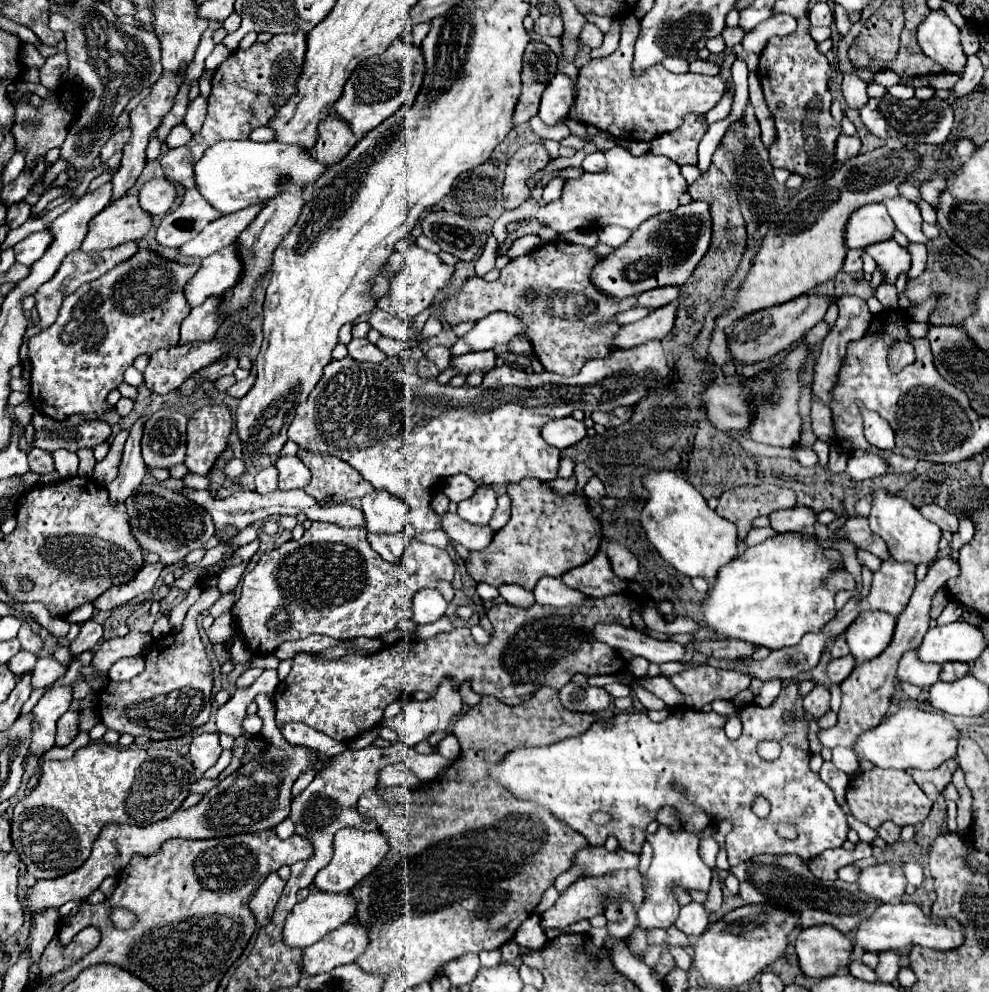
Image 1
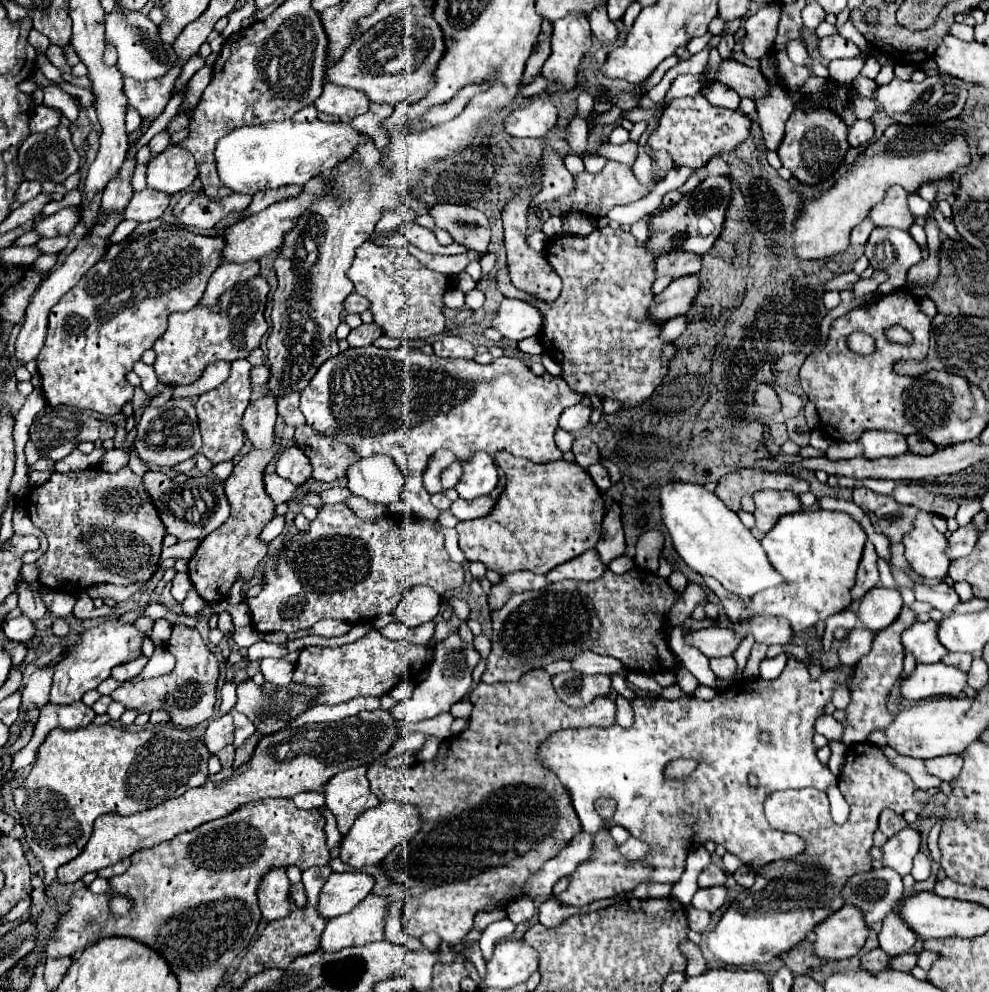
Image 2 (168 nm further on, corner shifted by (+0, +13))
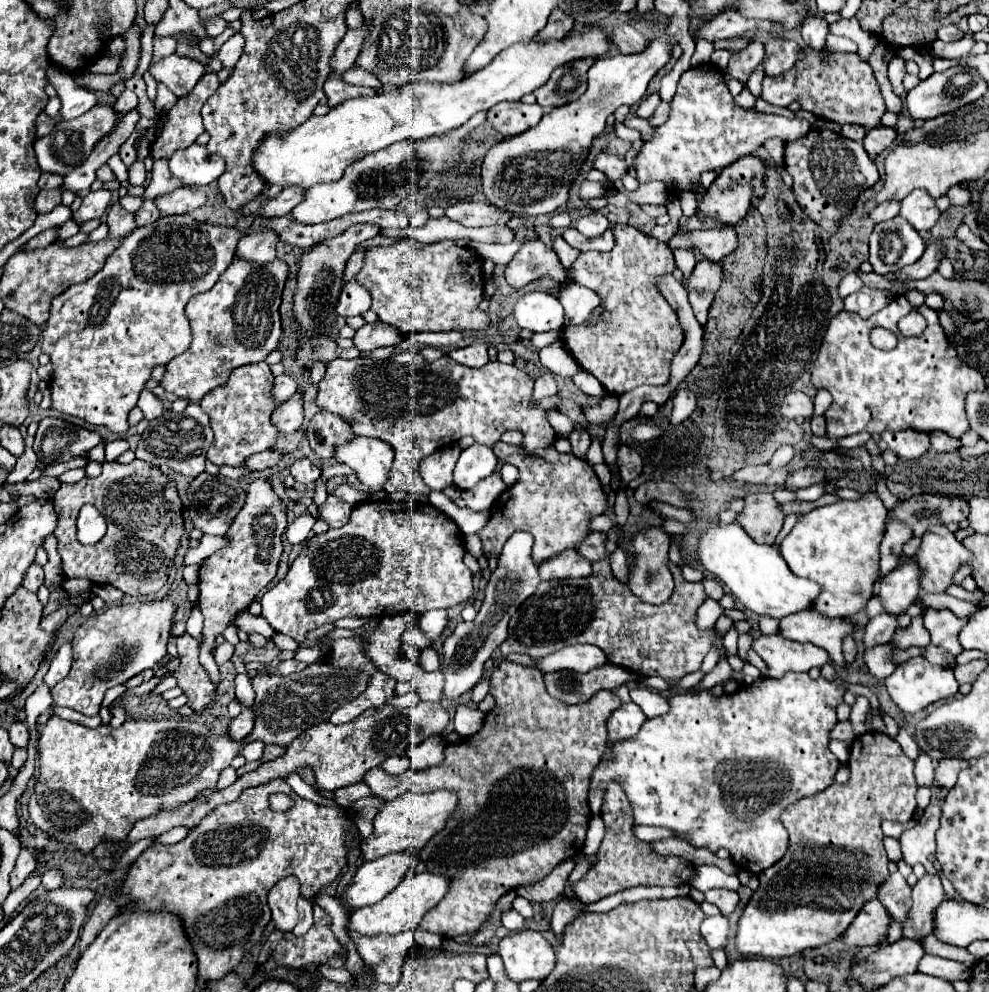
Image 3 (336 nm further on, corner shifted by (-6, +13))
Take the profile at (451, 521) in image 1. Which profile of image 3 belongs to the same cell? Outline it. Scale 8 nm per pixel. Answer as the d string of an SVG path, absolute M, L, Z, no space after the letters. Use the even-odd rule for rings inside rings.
M494 472L490 478L484 478L474 486L474 490L462 492L462 500L470 510L490 510L494 500L506 490L506 484L498 472Z

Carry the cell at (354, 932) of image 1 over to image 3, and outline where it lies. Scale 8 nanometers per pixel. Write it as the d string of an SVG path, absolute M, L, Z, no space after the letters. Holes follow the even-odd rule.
M428 870L424 872L412 872L408 874L386 898L382 898L380 902L360 908L350 916L350 928L356 930L358 934L398 934L404 930L414 930L418 928L422 916L432 910L444 896L448 890L448 878L440 876L440 874L428 874Z

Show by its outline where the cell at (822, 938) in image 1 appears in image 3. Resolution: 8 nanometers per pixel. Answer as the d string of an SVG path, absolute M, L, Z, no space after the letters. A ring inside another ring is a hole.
M878 900L866 902L860 914L854 918L850 930L842 934L842 940L848 946L876 946L882 944L888 936L888 926L892 918L886 914L886 908Z

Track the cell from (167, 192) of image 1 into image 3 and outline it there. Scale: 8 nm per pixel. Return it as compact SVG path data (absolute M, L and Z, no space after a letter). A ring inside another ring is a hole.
M198 144L178 150L170 158L172 176L180 178L186 186L206 186L216 178L220 178L224 170L226 170L224 158L210 154L206 146Z

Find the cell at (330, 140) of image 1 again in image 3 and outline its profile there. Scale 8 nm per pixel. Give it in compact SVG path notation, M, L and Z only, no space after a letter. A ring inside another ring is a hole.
M330 76L324 84L324 94L328 98L328 106L334 108L344 100L350 98L358 98L358 96L374 96L376 90L368 88L368 86L356 86L356 84L348 84L338 76Z

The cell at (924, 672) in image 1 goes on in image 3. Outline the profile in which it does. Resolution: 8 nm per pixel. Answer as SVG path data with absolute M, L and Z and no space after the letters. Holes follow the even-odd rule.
M930 610L924 612L924 626L932 636L932 644L946 648L950 654L960 654L962 646L958 642L958 630L968 622L966 618L956 618L952 610Z

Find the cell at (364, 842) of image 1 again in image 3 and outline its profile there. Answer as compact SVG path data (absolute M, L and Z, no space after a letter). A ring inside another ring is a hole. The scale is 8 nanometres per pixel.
M436 790L428 794L414 794L406 792L398 798L386 802L380 812L374 818L374 834L366 840L362 840L362 856L366 860L380 858L390 852L406 852L406 850L420 850L426 846L426 842L446 826L446 820L450 818L450 812L454 812L458 806L458 798L452 790Z

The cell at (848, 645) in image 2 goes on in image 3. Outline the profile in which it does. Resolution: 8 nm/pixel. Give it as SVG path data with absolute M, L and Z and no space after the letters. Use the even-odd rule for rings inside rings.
M886 612L878 614L866 626L866 632L864 632L866 648L878 646L878 644L888 644L892 640L892 634L896 632L896 628L898 628L896 618L890 618L890 614L886 614Z

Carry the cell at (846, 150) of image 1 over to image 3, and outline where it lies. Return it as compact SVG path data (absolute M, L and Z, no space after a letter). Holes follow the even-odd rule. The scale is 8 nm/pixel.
M878 126L874 130L868 130L866 132L866 138L864 138L864 148L866 152L870 154L870 158L874 160L880 152L884 152L894 140L896 140L896 130L894 128L886 128L886 126Z

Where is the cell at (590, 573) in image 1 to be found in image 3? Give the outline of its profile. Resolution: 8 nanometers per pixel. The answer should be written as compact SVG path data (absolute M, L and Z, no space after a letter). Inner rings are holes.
M564 550L562 554L558 554L558 558L550 558L550 562L542 562L542 566L538 566L538 572L542 580L586 578L592 572L592 566L576 550Z

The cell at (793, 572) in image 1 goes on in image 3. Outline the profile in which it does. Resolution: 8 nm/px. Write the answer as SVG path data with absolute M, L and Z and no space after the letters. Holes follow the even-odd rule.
M866 492L860 500L838 500L804 514L784 538L780 554L790 570L800 578L822 584L824 588L814 604L818 612L834 618L854 616L866 608L874 594L874 582L880 578L878 554L886 530L886 514L888 510L878 494Z

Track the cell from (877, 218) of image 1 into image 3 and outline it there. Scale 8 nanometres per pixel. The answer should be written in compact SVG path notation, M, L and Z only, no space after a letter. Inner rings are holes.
M912 190L904 200L900 214L920 232L930 230L936 220L940 218L940 210L936 208L936 202L926 194L926 190Z

